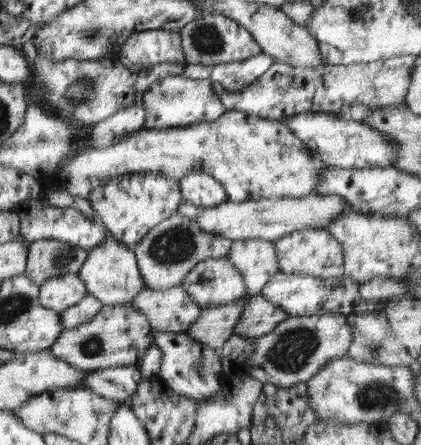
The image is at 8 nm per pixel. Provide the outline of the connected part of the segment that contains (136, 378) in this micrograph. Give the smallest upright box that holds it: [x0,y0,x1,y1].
[80,365,142,403]

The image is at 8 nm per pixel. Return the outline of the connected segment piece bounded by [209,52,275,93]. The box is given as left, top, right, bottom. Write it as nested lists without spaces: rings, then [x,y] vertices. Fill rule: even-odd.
[[[264,52],[245,61],[222,62],[213,65],[209,78],[221,90],[237,93],[253,80],[260,78],[275,62]]]

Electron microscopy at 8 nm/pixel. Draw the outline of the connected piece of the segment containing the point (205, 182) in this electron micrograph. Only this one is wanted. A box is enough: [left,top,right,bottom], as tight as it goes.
[178,173,227,208]

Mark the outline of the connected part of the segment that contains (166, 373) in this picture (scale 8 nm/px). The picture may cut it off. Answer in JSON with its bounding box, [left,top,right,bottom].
[153,329,224,405]

